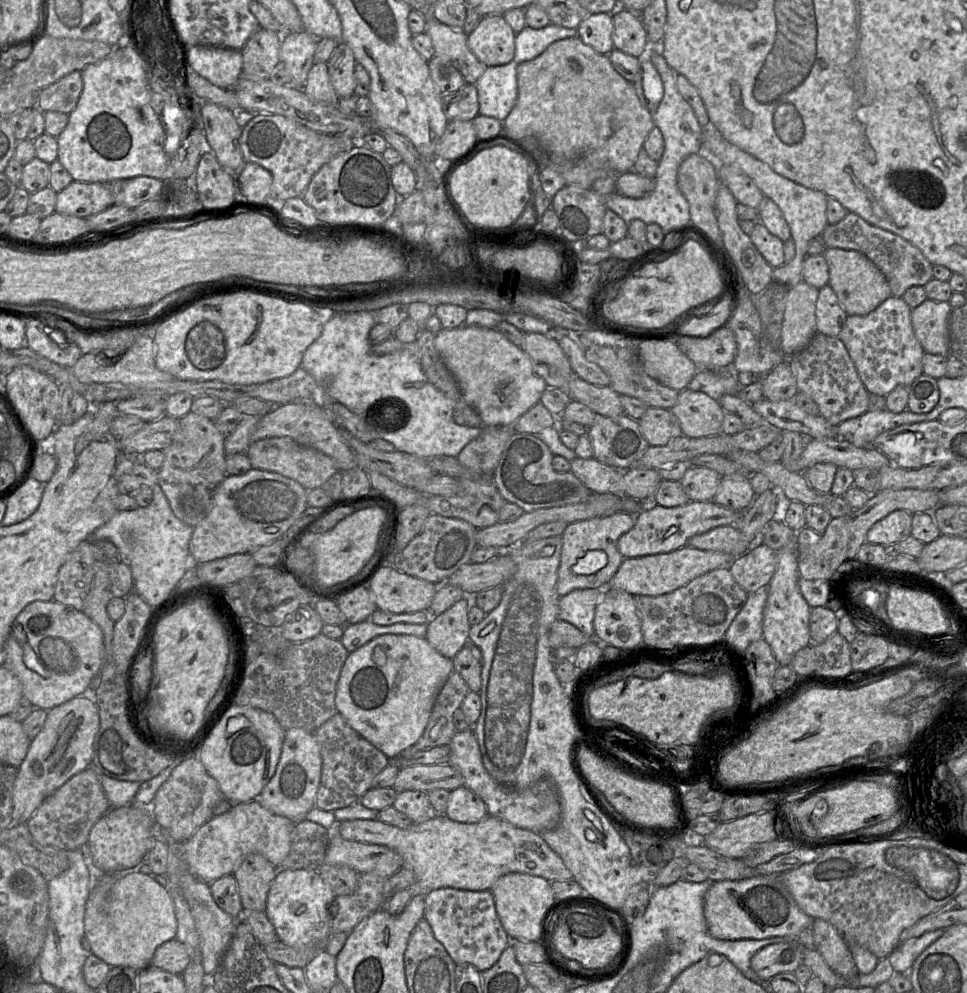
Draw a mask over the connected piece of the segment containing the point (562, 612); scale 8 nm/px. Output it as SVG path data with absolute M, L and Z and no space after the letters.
M575 589L559 599L558 619L567 621L585 635L595 638L593 625L595 608L604 594L604 589Z

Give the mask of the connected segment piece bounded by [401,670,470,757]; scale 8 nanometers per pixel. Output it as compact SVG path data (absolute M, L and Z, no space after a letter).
M453 670L436 698L422 736L413 746L403 751L401 756L411 757L425 749L448 745L456 733L453 714L460 708L469 692L470 689L465 680Z

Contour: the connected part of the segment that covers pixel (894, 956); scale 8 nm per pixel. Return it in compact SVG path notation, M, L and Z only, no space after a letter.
M939 928L911 938L899 945L888 956L889 962L896 973L907 974L915 959L933 942L940 938L946 929Z

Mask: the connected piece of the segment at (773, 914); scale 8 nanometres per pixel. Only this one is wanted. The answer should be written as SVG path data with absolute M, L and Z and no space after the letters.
M782 873L771 874L771 875L756 875L752 878L743 880L723 880L712 883L704 898L704 915L710 935L719 940L740 940L740 939L760 940L775 936L786 937L786 938L797 938L798 935L801 933L801 931L809 927L811 928L814 921L814 918L810 917L799 908L794 898L787 890L786 886L782 882Z

